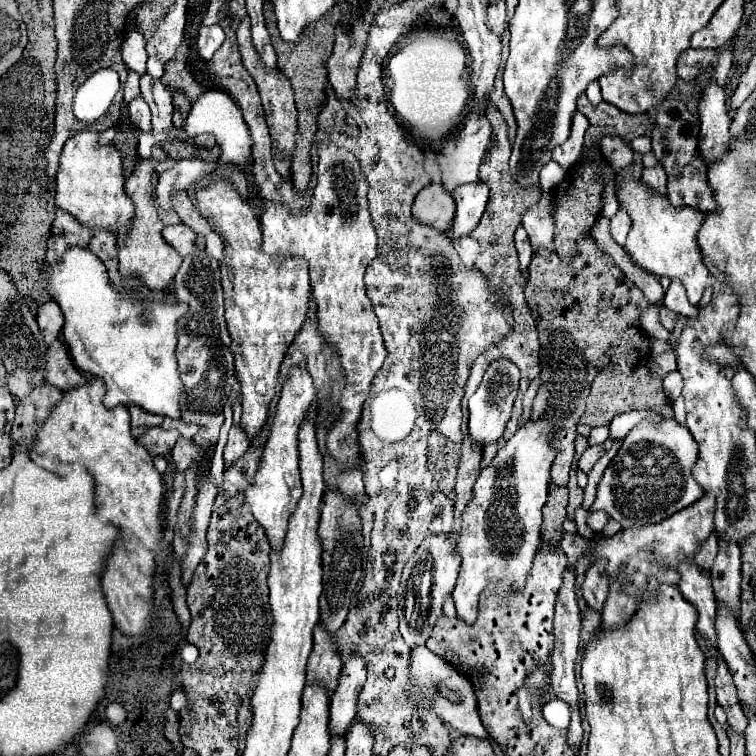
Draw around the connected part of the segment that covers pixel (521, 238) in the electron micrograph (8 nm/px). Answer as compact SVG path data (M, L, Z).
M520 227L520 229L516 231L514 241L516 241L516 249L518 249L520 271L526 275L526 273L528 273L528 265L530 265L530 261L532 261L532 257L534 257L534 249L532 249L532 245L530 245L530 241L528 241L528 235L526 235L524 227Z

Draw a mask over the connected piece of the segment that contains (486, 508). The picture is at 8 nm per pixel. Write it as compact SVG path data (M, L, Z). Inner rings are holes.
M546 417L526 421L506 443L500 445L494 461L480 471L474 485L474 499L464 509L458 553L462 557L456 587L452 591L456 611L466 623L476 621L478 595L490 581L522 585L534 553L540 545L542 507L548 497L550 465L554 449L548 443L552 425Z

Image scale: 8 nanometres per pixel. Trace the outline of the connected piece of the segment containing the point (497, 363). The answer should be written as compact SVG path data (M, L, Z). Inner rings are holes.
M494 359L490 363L490 367L484 373L484 379L480 383L480 387L476 389L476 393L470 397L468 401L468 411L470 411L470 435L474 445L484 447L490 443L498 443L504 427L510 419L512 413L512 403L516 399L518 393L518 381L520 381L520 371L516 369L516 365L508 359Z

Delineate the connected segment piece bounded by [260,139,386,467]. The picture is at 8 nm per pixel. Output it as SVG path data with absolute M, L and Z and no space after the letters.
M322 141L318 145L318 183L314 187L310 205L304 211L290 211L284 203L278 201L264 201L262 205L262 217L260 217L260 227L262 227L262 235L264 235L264 243L262 249L270 255L274 253L292 253L298 257L304 257L310 265L310 277L312 277L312 293L314 299L318 303L318 327L320 333L326 337L326 341L334 343L340 351L342 357L342 365L346 369L346 387L342 391L342 399L340 399L340 407L342 407L342 415L340 419L332 425L330 433L328 433L328 451L330 455L346 465L352 467L358 463L358 445L356 445L356 423L360 419L362 413L362 405L368 399L370 393L370 385L372 379L376 375L376 371L382 367L382 361L386 359L386 349L384 349L384 341L378 329L378 319L374 315L372 309L372 301L366 295L366 287L364 287L364 271L368 267L368 263L376 257L376 243L378 237L374 233L374 227L370 223L370 211L368 211L368 179L360 169L360 161L356 159L356 155L348 149L340 149L338 145L334 145L332 141Z

